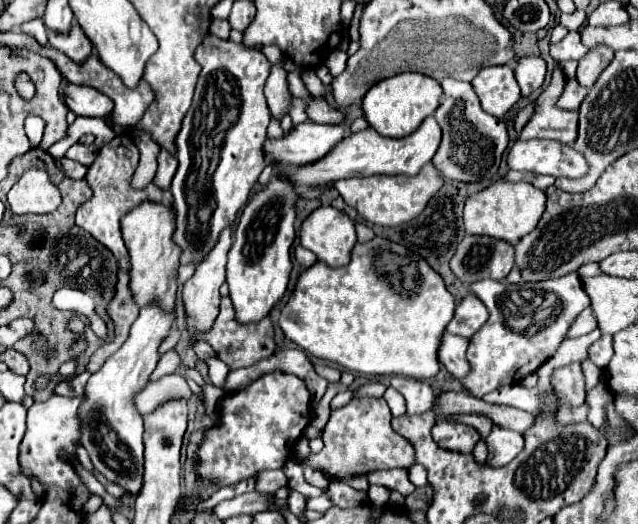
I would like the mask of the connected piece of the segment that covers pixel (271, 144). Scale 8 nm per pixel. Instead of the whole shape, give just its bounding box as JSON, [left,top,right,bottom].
[262,120,346,166]

